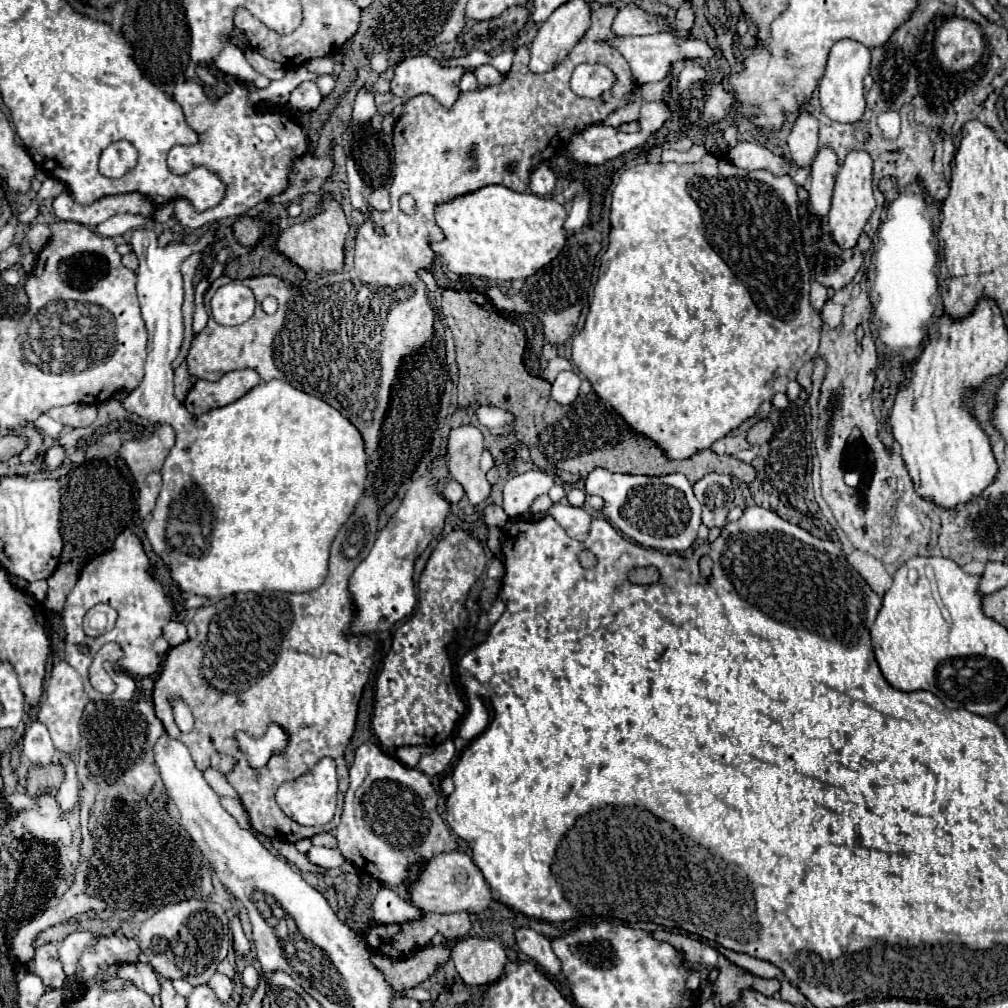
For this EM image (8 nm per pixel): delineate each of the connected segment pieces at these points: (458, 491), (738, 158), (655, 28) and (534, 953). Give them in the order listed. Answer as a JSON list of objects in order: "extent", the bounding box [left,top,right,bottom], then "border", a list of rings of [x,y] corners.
[{"extent":[442,480,464,504],"border":[[[450,480],[450,482],[444,486],[442,494],[444,494],[452,504],[458,504],[458,502],[464,498],[464,488],[462,488],[462,484],[458,484],[456,480]]]},{"extent":[728,142,790,176],"border":[[[738,142],[734,148],[728,150],[732,162],[742,170],[770,170],[774,176],[786,176],[790,174],[790,166],[784,162],[784,158],[772,154],[760,144],[754,142]]]},{"extent":[614,4,666,36],"border":[[[628,4],[624,8],[624,12],[620,12],[624,16],[616,16],[614,20],[614,34],[618,36],[636,36],[636,34],[652,34],[652,32],[662,32],[666,28],[666,20],[664,18],[656,18],[650,20],[650,16],[646,12],[642,12],[640,8]]]},{"extent":[514,928,564,980],"border":[[[520,928],[520,930],[516,930],[514,934],[516,934],[516,944],[518,944],[518,948],[520,948],[528,958],[536,960],[536,964],[542,966],[554,980],[564,980],[560,960],[558,960],[558,956],[554,954],[548,938],[536,934],[536,932],[530,930],[530,928]]]}]

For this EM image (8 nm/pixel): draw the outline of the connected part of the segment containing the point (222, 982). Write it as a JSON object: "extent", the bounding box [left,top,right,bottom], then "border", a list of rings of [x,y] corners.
{"extent":[208,972,232,1002],"border":[[[216,972],[216,974],[210,978],[208,986],[216,992],[216,996],[218,996],[222,1002],[230,1000],[230,996],[232,996],[232,980],[230,980],[228,976]]]}

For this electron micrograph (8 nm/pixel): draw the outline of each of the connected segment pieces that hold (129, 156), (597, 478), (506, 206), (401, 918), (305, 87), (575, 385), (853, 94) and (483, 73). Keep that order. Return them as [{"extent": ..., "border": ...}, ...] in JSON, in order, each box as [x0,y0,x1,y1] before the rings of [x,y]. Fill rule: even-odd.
[{"extent":[100,140,138,178],"border":[[[124,140],[114,142],[102,152],[100,174],[108,178],[120,178],[136,166],[136,158],[138,158],[136,148],[130,142],[124,142]]]},{"extent":[586,468,700,552],"border":[[[596,468],[586,478],[586,492],[604,498],[604,514],[634,542],[664,550],[664,552],[686,552],[698,538],[700,528],[700,502],[692,492],[692,484],[684,474],[668,476],[632,476],[612,474],[604,468]]]},{"extent":[432,186,568,280],"border":[[[484,186],[476,194],[466,194],[464,198],[456,198],[446,202],[444,206],[436,206],[436,222],[444,230],[446,238],[440,244],[434,244],[432,250],[442,256],[448,268],[460,276],[482,276],[492,280],[526,280],[534,276],[540,268],[550,264],[566,244],[568,230],[564,228],[566,210],[552,198],[540,198],[532,192],[514,192],[506,186]]]},{"extent":[372,884,422,924],"border":[[[386,884],[380,886],[372,910],[374,910],[374,920],[380,924],[396,924],[396,922],[406,922],[422,916],[422,910],[412,908]]]},{"extent":[290,82,322,112],"border":[[[302,82],[292,94],[290,94],[290,106],[300,112],[316,110],[322,102],[322,94],[314,82]]]},{"extent":[552,372,580,406],"border":[[[560,372],[552,384],[552,400],[568,406],[576,400],[580,390],[580,378],[576,372]]]},{"extent":[818,40,870,122],"border":[[[840,40],[832,46],[826,72],[818,86],[820,106],[828,118],[836,122],[856,122],[862,118],[864,108],[866,108],[862,80],[868,74],[868,70],[870,70],[870,50],[866,46],[862,46],[856,40]]]},{"extent":[474,64,504,88],"border":[[[490,64],[478,66],[474,74],[476,74],[476,78],[478,78],[478,84],[480,84],[480,88],[492,86],[492,84],[500,84],[500,82],[504,80],[504,76],[502,76],[502,74],[500,74],[496,68],[492,68]]]}]

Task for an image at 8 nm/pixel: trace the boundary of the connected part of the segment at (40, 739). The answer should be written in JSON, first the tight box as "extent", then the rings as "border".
{"extent":[24,720,56,764],"border":[[[40,720],[32,722],[24,734],[24,756],[32,764],[50,764],[54,758],[54,752],[56,748],[52,744],[48,728]]]}

